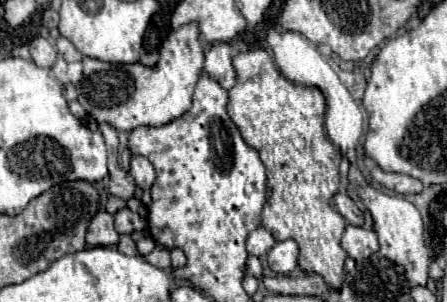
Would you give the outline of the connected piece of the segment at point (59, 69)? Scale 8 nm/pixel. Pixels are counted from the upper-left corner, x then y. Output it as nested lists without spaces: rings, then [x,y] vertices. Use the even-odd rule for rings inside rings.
[[[57,56],[57,62],[53,64],[51,72],[53,72],[53,76],[55,76],[61,84],[67,84],[67,82],[69,82],[69,78],[67,78],[65,70],[67,70],[67,62],[63,60],[63,56]]]

